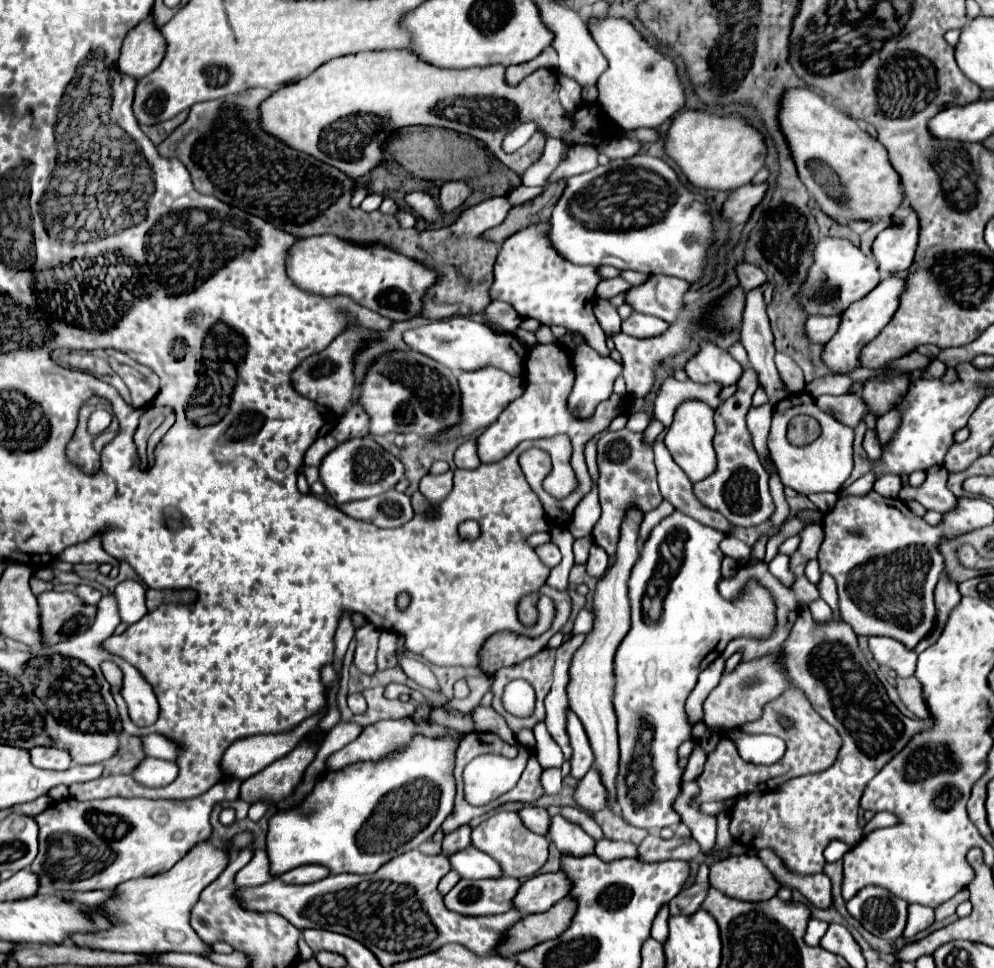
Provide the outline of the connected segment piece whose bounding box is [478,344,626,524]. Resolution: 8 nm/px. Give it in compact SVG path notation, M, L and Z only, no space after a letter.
M538 344L538 346L534 346L527 359L526 371L527 384L524 394L518 400L514 400L498 416L498 420L478 436L478 456L480 456L482 462L496 462L496 460L502 460L504 456L508 456L522 440L536 440L536 438L548 438L548 436L554 436L554 434L566 434L573 448L570 463L574 474L576 474L576 480L578 480L576 490L570 492L566 498L558 500L558 498L550 496L542 488L542 484L530 484L530 488L538 492L548 520L554 522L554 524L564 524L572 518L576 504L582 500L584 494L590 492L590 486L592 486L592 480L590 480L590 474L588 474L588 468L586 468L586 462L584 462L586 442L594 434L608 428L612 418L626 410L626 402L624 402L624 398L612 394L610 400L602 402L598 412L594 412L594 416L588 418L588 420L580 420L580 418L574 418L572 414L568 414L566 400L568 400L568 394L570 394L572 384L574 384L574 370L572 370L572 364L570 364L570 352L564 346L558 346L558 344Z

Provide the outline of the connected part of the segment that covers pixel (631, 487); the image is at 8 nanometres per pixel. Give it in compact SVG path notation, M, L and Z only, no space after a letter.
M628 428L622 430L608 430L600 440L598 440L598 468L600 468L600 504L602 504L602 516L596 522L592 530L592 540L600 548L606 550L610 556L608 566L614 564L616 556L616 544L620 540L620 524L624 522L626 510L632 506L642 508L642 514L654 510L662 502L662 494L658 490L656 482L656 466L654 466L654 452L652 444L644 442L642 432L632 432Z

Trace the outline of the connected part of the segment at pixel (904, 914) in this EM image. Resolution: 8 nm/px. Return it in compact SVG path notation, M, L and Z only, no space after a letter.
M864 886L848 904L848 912L874 936L896 940L908 918L908 902L882 886Z

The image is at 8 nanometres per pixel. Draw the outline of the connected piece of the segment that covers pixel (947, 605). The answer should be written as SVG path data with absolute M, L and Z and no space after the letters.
M940 576L938 584L936 584L936 590L934 590L934 604L936 604L934 628L915 647L914 651L917 654L920 654L938 640L940 632L944 630L944 624L946 624L950 612L954 610L954 606L958 606L960 598L962 596L958 592L958 584L954 580L950 580L950 578L946 578L946 576Z

